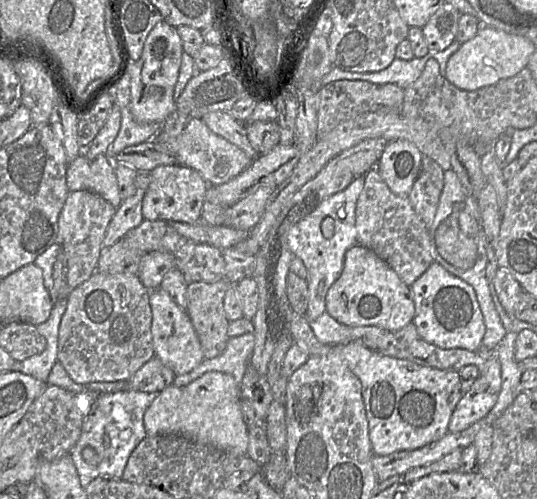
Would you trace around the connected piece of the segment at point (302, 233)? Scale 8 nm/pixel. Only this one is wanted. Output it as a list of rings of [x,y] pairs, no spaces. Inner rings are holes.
[[[365,177],[353,180],[346,188],[323,199],[317,207],[293,225],[287,234],[286,245],[293,256],[299,257],[304,263],[308,275],[306,278],[308,288],[308,307],[305,316],[308,320],[315,320],[326,311],[325,298],[328,289],[341,275],[346,251],[358,243],[356,230],[356,204],[364,187]],[[343,203],[345,216],[340,218],[336,212],[336,204]],[[324,218],[334,220],[334,233],[326,238],[321,231]]]

